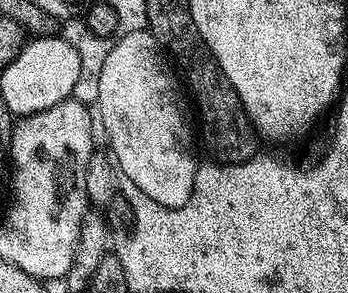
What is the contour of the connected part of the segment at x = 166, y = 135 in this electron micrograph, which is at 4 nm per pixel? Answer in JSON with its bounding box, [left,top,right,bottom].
[94,29,198,209]

